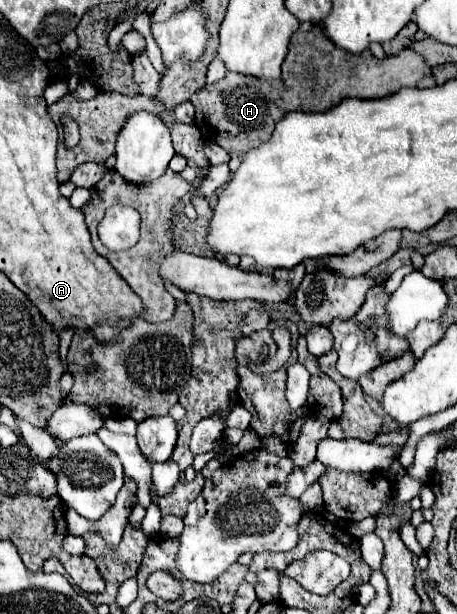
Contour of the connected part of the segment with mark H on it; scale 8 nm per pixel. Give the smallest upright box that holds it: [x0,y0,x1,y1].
[191,22,425,156]

